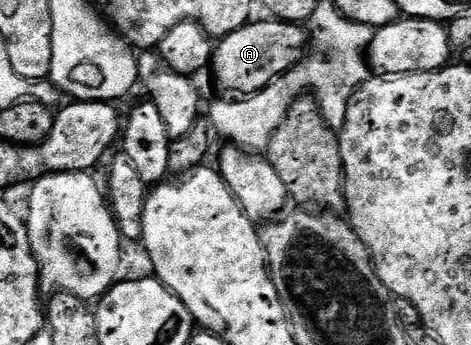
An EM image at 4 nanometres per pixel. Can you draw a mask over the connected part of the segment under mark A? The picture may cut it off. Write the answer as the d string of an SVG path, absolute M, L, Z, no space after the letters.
M270 17L262 18L256 18L214 44L210 74L215 74L216 85L223 91L231 91L227 93L232 96L257 93L308 58L306 26Z

